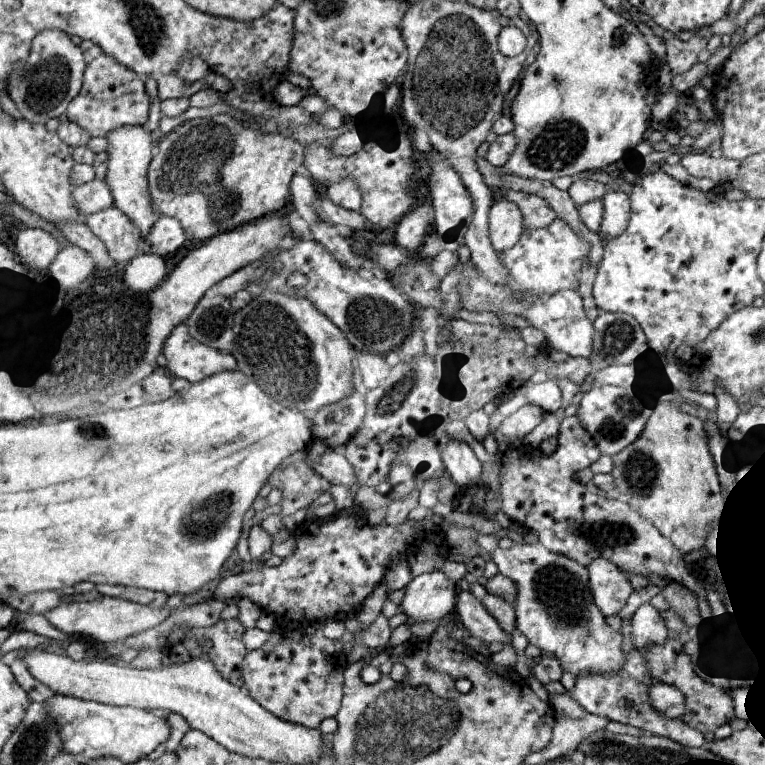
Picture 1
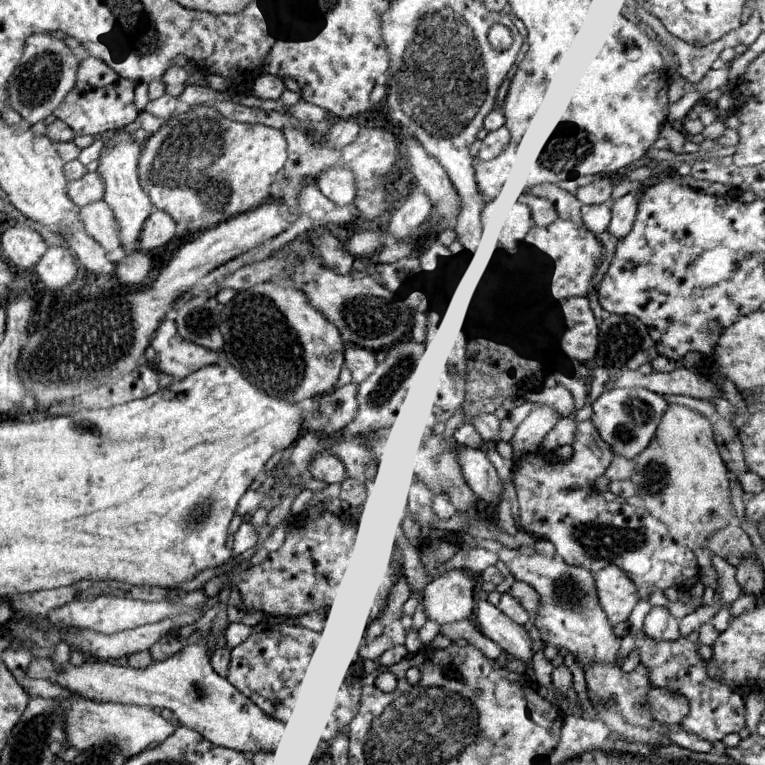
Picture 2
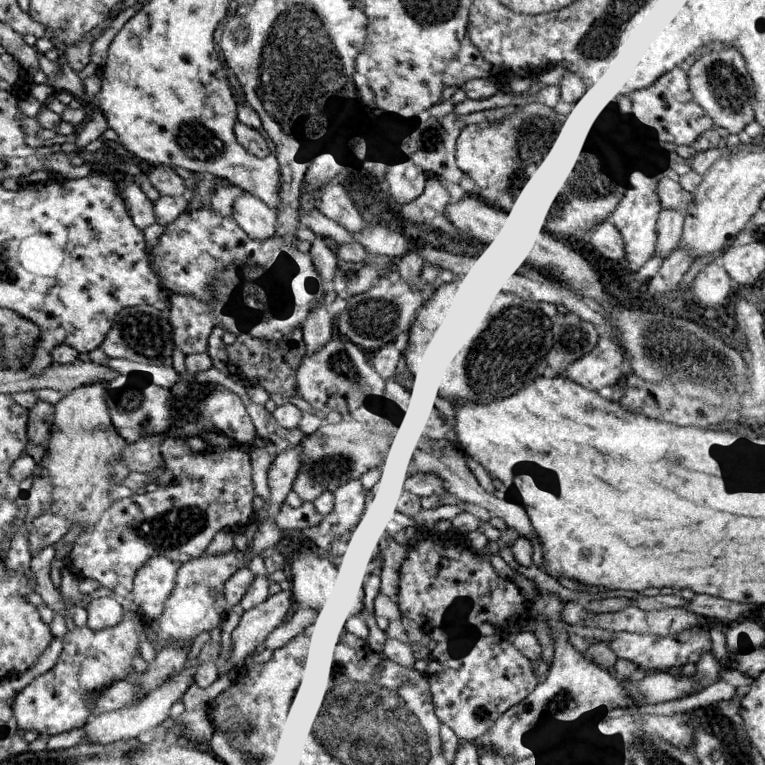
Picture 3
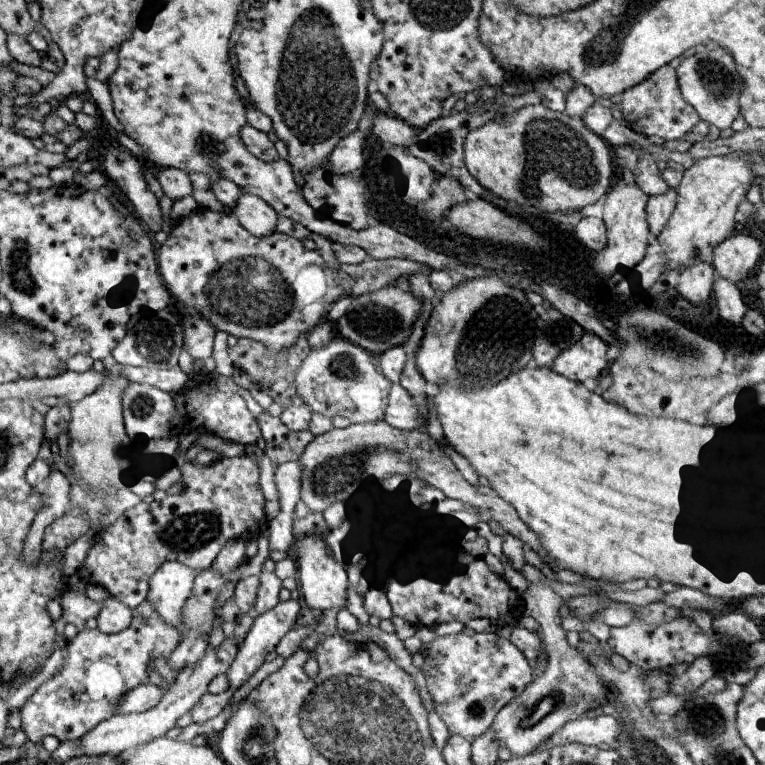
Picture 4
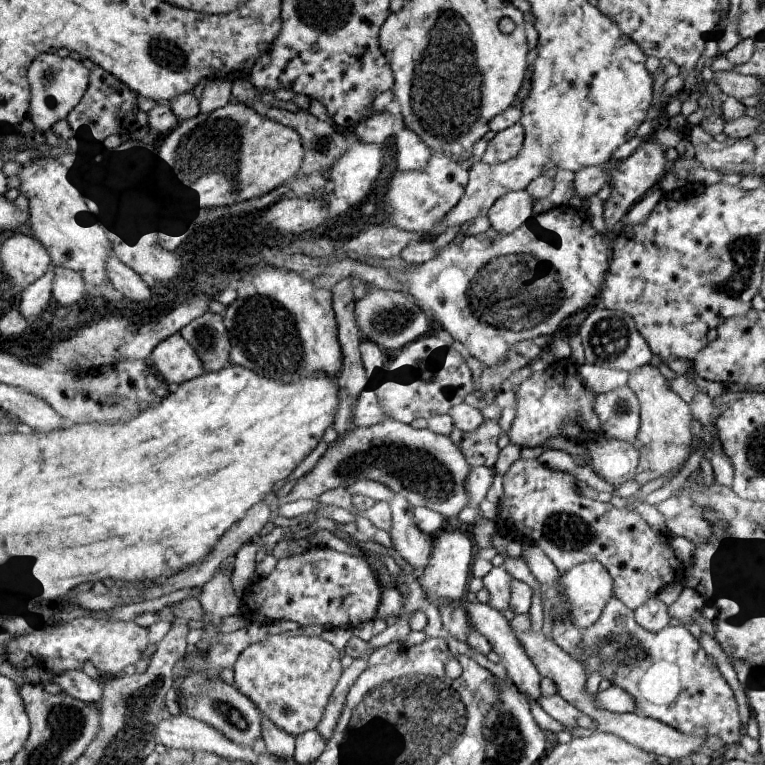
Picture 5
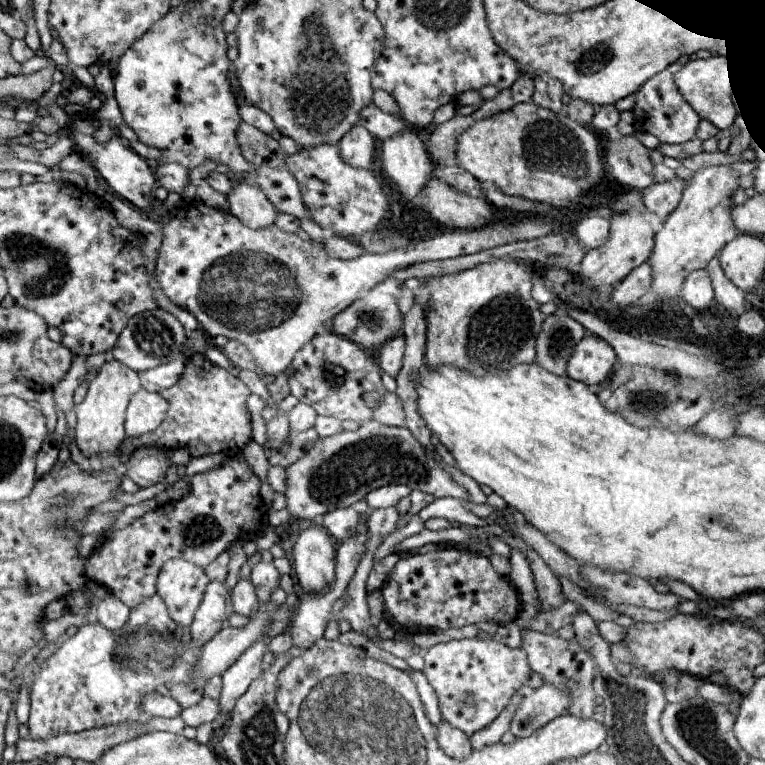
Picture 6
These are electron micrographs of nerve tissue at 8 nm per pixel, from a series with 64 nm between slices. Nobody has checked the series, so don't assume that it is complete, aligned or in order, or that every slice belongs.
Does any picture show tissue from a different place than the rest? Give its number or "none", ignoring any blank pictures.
none

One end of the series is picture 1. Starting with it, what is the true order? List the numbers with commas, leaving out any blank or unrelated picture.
1, 2, 3, 4, 5, 6

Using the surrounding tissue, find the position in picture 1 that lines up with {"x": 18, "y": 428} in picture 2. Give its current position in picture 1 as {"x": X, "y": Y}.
{"x": 24, "y": 431}

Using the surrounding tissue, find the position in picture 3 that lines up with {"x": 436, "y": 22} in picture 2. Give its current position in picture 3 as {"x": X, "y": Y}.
{"x": 304, "y": 19}

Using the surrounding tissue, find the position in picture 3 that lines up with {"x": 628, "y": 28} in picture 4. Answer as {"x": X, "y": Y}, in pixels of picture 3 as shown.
{"x": 619, "y": 23}

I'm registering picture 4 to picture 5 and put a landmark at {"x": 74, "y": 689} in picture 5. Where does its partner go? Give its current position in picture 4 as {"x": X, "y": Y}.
{"x": 690, "y": 689}

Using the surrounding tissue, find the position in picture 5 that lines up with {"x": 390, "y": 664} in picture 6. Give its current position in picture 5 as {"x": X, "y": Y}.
{"x": 374, "y": 664}

